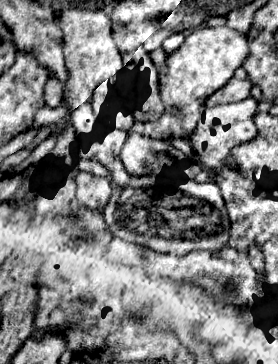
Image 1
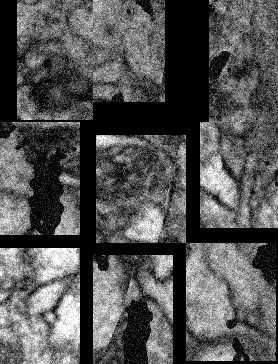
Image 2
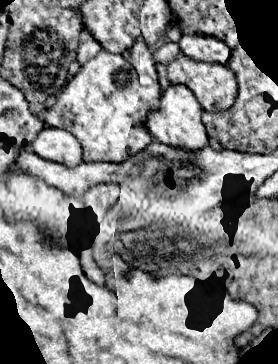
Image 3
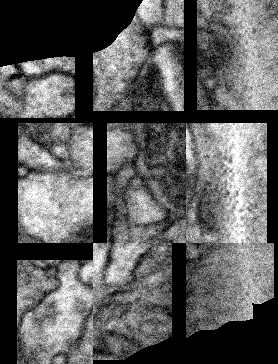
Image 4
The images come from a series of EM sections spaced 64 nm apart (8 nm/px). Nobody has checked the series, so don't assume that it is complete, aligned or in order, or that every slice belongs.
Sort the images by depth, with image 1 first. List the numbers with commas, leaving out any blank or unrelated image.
1, 2, 4, 3

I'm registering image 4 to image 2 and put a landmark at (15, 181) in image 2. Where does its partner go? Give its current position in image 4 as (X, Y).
(102, 79)

